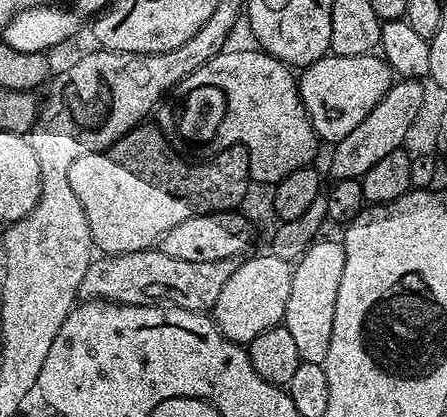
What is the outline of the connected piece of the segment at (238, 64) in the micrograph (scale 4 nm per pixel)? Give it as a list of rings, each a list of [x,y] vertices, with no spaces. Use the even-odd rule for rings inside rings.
[[[226,50],[221,52],[215,58],[211,58],[211,62],[207,62],[203,66],[199,66],[199,70],[195,70],[195,74],[191,74],[187,78],[183,78],[183,82],[179,82],[177,86],[193,86],[189,88],[191,92],[180,92],[174,88],[171,93],[171,101],[169,112],[173,115],[173,144],[178,153],[185,158],[196,158],[198,161],[204,162],[212,157],[218,156],[224,148],[231,147],[232,144],[242,144],[249,151],[249,175],[254,181],[257,180],[261,184],[269,184],[268,186],[276,186],[283,178],[287,178],[287,174],[291,174],[295,170],[312,165],[313,155],[317,152],[319,141],[317,139],[317,131],[311,126],[311,122],[307,118],[307,110],[301,101],[301,95],[297,89],[298,77],[295,75],[294,69],[290,65],[285,64],[282,60],[277,60],[268,52],[260,50],[252,50],[253,52],[232,52]]]

